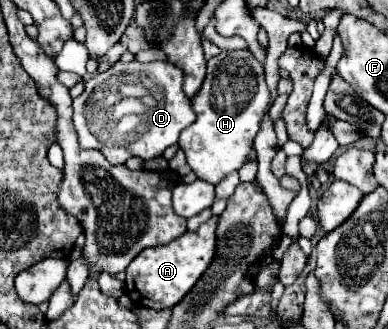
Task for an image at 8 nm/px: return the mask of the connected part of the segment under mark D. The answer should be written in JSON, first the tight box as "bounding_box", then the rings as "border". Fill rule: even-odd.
{"bounding_box":[74,62,196,164],"border":[[[116,62],[112,64],[106,72],[100,72],[96,76],[92,76],[90,80],[86,80],[86,90],[74,98],[74,128],[78,134],[78,142],[82,148],[86,150],[100,150],[104,154],[104,158],[110,164],[124,164],[130,156],[138,156],[142,160],[150,160],[160,156],[168,146],[178,142],[180,132],[190,126],[196,120],[196,114],[190,106],[188,96],[182,92],[182,70],[170,62],[150,62],[150,64],[142,64],[142,62]],[[130,102],[130,114],[138,114],[136,126],[130,132],[122,130],[122,116],[124,116],[124,104]]]}

